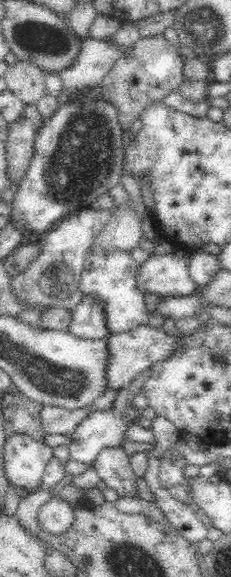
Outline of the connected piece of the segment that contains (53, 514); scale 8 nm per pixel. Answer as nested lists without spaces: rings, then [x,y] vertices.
[[[55,497],[37,510],[38,526],[56,537],[64,535],[73,524],[72,507],[68,502]]]

